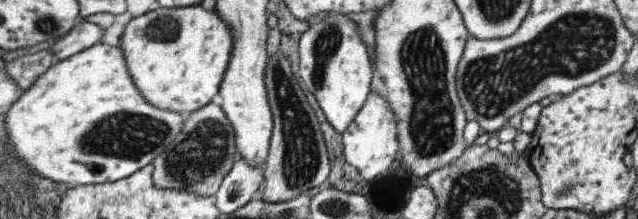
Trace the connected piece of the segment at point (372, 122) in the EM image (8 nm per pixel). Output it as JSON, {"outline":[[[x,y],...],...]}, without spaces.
{"outline":[[[370,92],[353,122],[342,132],[345,162],[356,167],[360,178],[376,180],[381,178],[394,161],[399,161],[398,120],[390,108],[390,102],[378,92]]]}

